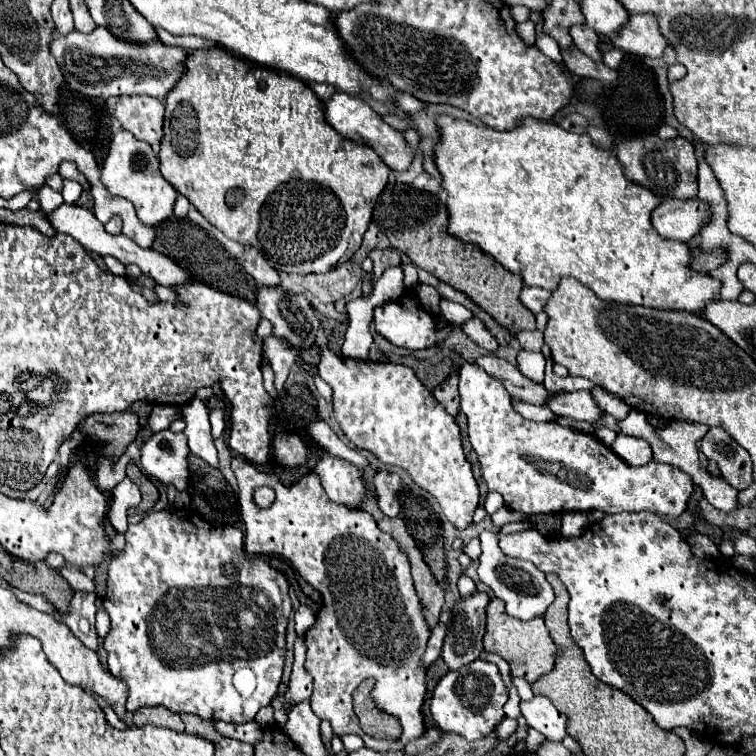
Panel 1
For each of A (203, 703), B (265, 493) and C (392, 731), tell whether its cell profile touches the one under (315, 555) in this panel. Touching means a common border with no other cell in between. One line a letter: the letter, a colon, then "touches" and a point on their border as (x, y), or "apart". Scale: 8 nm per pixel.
A: touches (247, 550)
B: touches (272, 501)
C: touches (378, 708)

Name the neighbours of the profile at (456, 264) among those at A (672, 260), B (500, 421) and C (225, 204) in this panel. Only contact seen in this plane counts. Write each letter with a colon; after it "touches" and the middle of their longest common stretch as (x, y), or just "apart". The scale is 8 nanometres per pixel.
A: touches (479, 246)
B: apart
C: touches (376, 199)

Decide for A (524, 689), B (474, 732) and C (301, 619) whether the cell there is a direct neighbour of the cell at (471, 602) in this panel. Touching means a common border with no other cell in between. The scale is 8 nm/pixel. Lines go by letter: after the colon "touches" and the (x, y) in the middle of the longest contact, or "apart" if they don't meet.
A: apart
B: touches (465, 666)
C: apart

